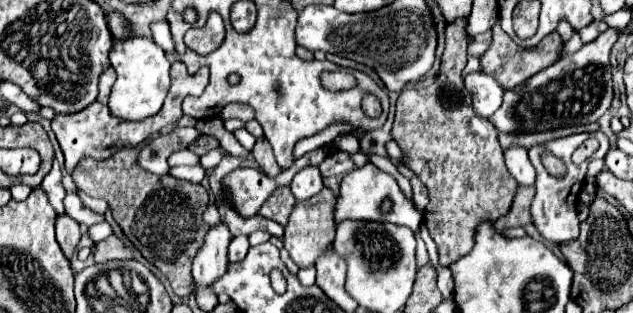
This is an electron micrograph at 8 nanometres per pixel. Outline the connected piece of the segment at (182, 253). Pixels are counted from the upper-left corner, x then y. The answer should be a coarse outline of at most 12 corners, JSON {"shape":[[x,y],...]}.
{"shape":[[136,147],[82,159],[144,259],[188,295],[208,193],[140,169]]}

